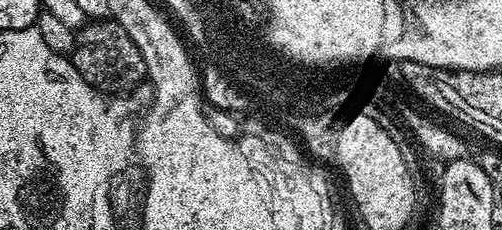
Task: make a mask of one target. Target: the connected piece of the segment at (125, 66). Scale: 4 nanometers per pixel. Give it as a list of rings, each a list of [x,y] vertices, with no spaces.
[[[92,20],[80,27],[76,46],[70,55],[70,65],[78,68],[83,81],[101,92],[131,91],[145,81],[148,72],[138,44],[134,44],[126,29],[113,20]]]

